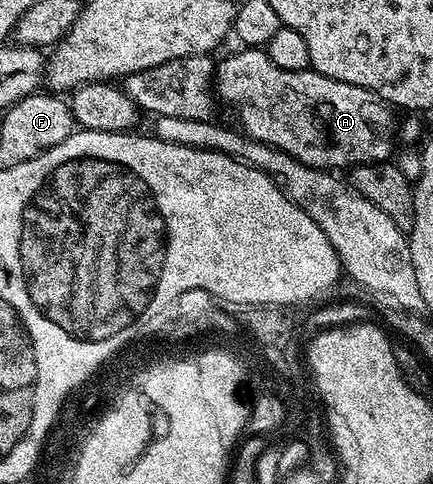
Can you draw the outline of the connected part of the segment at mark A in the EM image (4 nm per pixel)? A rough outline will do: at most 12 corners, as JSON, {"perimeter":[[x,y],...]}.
{"perimeter":[[260,46],[215,65],[241,132],[311,168],[393,159],[381,96]]}

